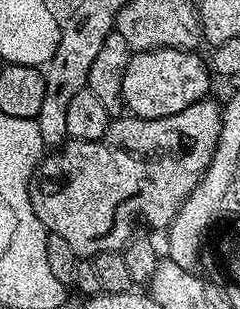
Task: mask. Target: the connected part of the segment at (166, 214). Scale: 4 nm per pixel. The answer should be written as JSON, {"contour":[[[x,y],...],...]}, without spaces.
{"contour":[[[211,98],[203,99],[170,117],[116,117],[109,122],[108,132],[98,141],[74,139],[45,154],[32,176],[32,204],[34,213],[38,213],[38,221],[42,221],[51,234],[65,239],[77,257],[95,257],[107,251],[123,252],[137,230],[136,219],[145,219],[152,227],[171,227],[186,197],[190,197],[198,181],[202,181],[218,145],[222,107],[219,102],[212,102]]]}

